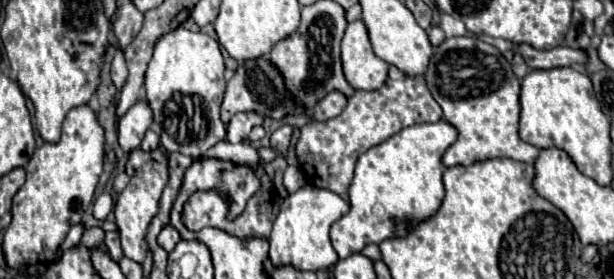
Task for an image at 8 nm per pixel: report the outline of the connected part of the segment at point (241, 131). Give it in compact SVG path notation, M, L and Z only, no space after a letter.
M240 113L234 115L226 127L226 141L228 143L240 143L248 141L248 133L252 127L262 125L262 117L258 113Z

